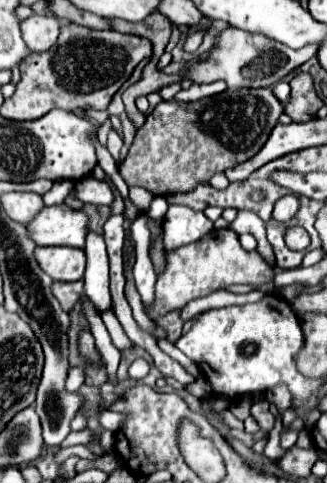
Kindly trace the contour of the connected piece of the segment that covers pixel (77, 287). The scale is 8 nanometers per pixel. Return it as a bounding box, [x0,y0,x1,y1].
[52,280,84,312]

